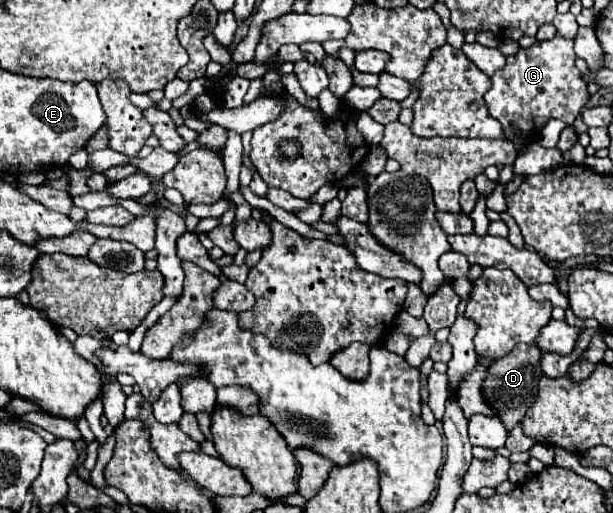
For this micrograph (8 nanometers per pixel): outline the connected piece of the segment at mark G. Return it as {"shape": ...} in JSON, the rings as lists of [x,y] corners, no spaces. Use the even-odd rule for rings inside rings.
{"shape":[[[556,33],[550,41],[536,41],[528,49],[520,47],[518,53],[510,55],[506,65],[498,73],[492,75],[492,79],[490,79],[492,87],[484,93],[484,101],[486,101],[488,113],[496,121],[500,121],[500,125],[504,129],[504,139],[514,141],[514,133],[518,131],[520,137],[524,137],[526,141],[536,141],[540,129],[546,125],[548,119],[560,119],[566,125],[572,125],[576,121],[576,117],[588,103],[590,93],[588,93],[588,83],[582,79],[582,73],[574,65],[576,53],[574,53],[572,45],[574,45],[574,39],[564,39],[560,33]]]}

